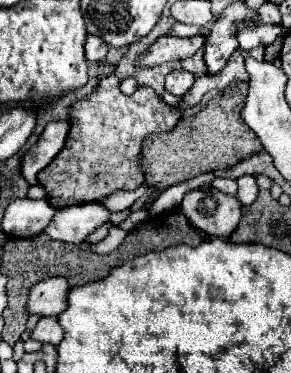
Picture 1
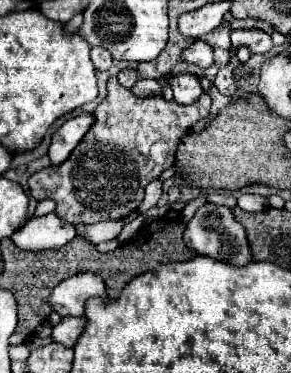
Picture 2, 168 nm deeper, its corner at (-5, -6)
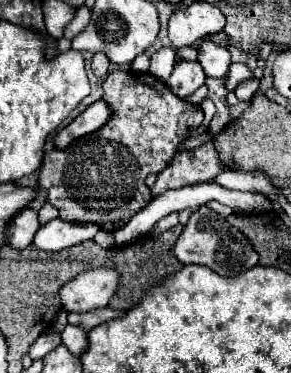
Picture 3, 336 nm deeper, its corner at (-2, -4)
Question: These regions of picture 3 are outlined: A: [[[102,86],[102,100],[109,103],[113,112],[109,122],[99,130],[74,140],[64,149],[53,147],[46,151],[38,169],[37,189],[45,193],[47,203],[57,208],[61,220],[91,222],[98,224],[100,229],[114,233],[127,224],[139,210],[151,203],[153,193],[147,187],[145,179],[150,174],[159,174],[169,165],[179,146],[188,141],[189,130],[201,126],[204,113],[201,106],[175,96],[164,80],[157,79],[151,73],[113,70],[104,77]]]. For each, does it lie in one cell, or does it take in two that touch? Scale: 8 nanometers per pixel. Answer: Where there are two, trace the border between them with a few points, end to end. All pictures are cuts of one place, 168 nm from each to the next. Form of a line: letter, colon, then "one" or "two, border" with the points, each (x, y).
A: one

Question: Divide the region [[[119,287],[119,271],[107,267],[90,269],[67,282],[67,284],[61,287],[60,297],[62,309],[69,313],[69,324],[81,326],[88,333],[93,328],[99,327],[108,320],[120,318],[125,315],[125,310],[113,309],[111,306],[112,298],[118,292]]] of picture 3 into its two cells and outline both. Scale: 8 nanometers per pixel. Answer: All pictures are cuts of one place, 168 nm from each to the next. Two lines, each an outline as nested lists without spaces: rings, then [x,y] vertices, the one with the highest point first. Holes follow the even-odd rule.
[[[90,269],[61,287],[62,309],[68,313],[89,312],[111,305],[119,287],[120,274],[116,269]]]
[[[108,305],[103,308],[89,310],[89,312],[69,313],[68,321],[71,325],[85,328],[88,333],[90,330],[93,330],[93,328],[99,327],[108,320],[120,318],[125,315],[125,313],[125,310],[113,309],[111,305]]]

